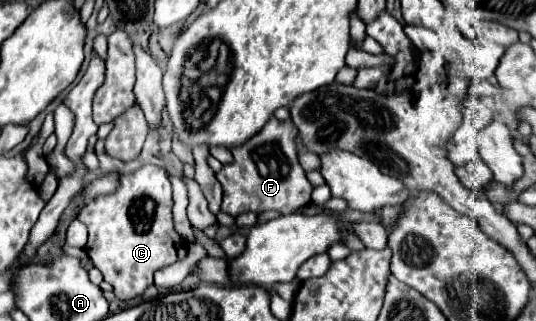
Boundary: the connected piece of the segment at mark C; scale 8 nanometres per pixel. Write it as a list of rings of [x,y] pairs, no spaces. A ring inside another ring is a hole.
[[[145,164],[139,170],[125,174],[121,178],[121,186],[117,188],[115,194],[95,198],[77,216],[89,228],[89,242],[85,246],[85,252],[93,260],[93,266],[101,270],[103,280],[107,280],[113,286],[113,292],[117,298],[129,300],[129,298],[143,294],[145,288],[153,282],[153,272],[177,262],[179,256],[183,258],[187,254],[187,250],[183,246],[183,238],[173,228],[171,206],[173,206],[171,182],[167,178],[167,172],[159,166]]]

